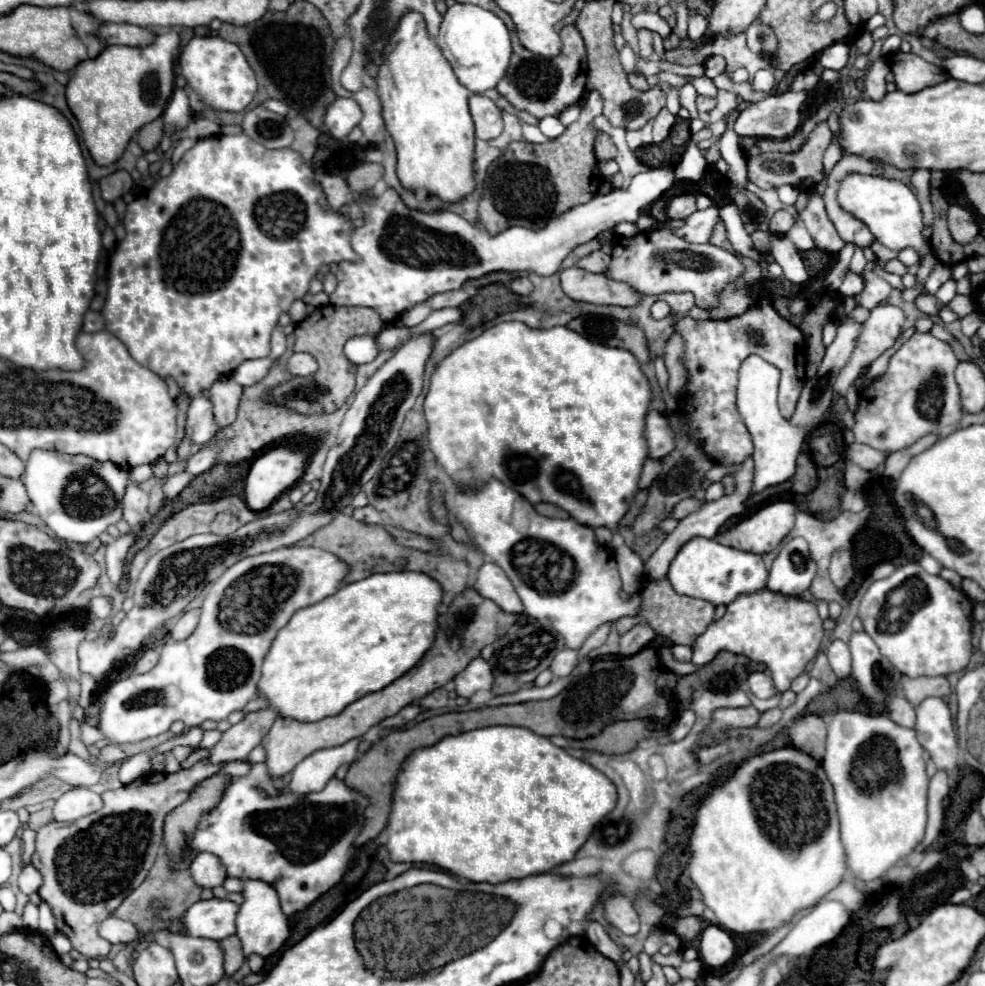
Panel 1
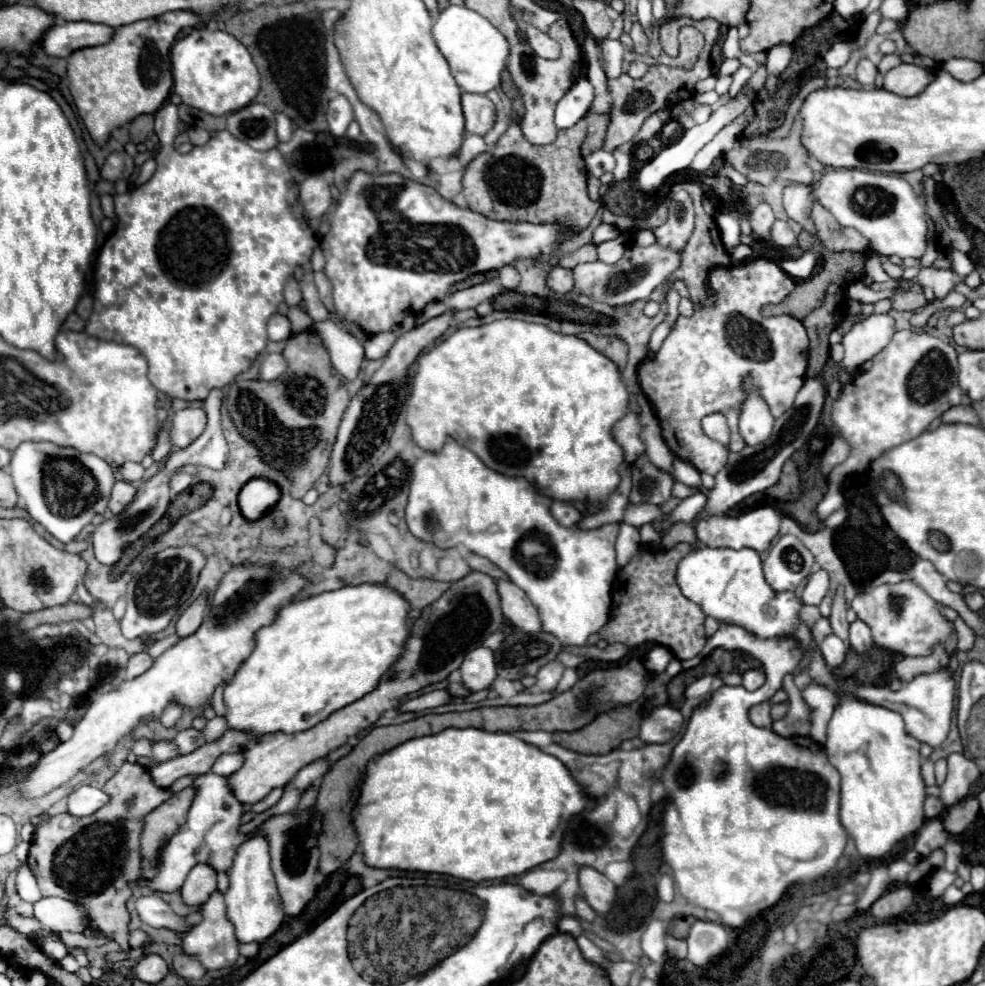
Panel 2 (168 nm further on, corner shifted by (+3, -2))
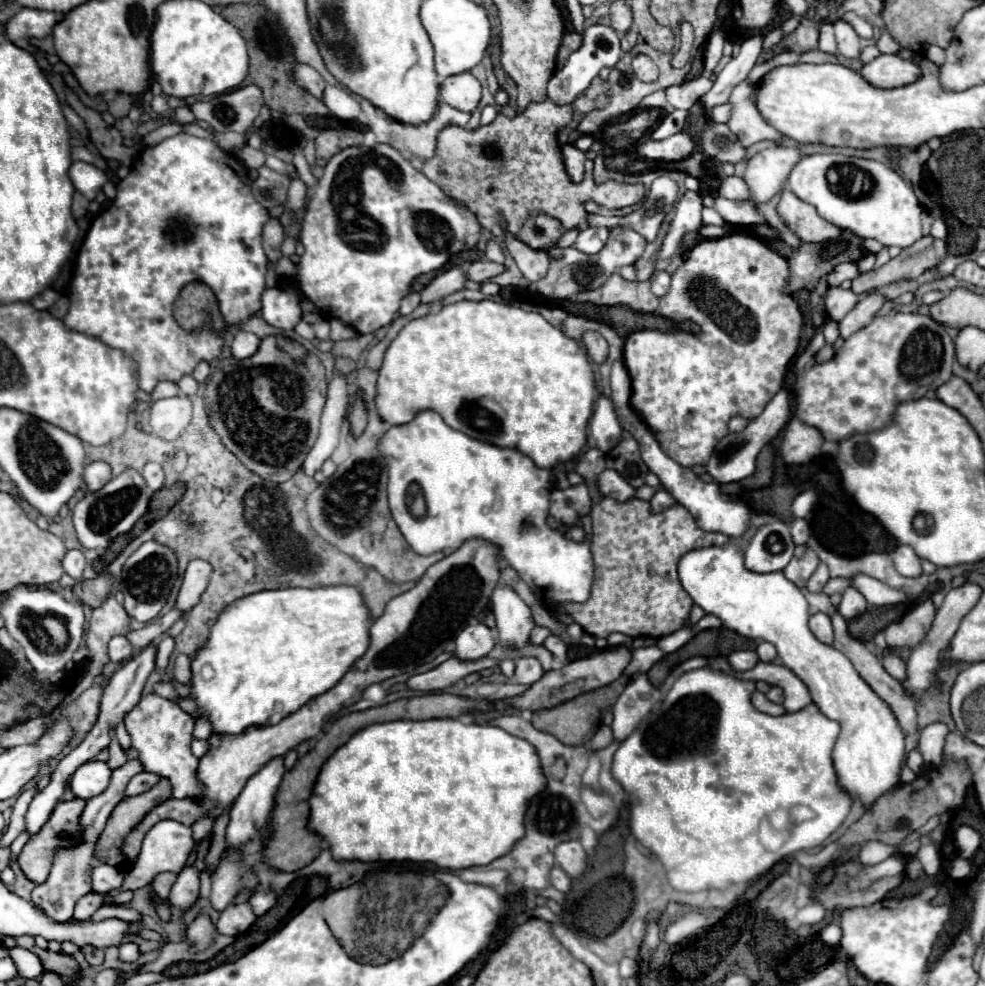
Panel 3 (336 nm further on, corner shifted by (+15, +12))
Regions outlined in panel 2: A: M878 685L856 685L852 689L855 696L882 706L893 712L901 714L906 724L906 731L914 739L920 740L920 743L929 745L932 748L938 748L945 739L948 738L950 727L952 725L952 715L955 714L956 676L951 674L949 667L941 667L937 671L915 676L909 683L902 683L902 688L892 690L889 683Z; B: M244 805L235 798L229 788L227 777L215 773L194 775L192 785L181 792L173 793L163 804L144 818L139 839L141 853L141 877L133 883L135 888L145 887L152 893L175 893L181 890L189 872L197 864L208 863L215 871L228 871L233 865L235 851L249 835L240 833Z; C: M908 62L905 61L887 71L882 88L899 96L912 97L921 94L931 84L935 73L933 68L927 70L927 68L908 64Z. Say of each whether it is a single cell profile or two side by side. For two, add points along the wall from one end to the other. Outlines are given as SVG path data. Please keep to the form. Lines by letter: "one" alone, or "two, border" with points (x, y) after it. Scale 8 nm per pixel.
A: one
B: two, border (191, 785), (194, 793), (183, 825), (160, 848), (155, 875), (149, 878), (141, 877)
C: one

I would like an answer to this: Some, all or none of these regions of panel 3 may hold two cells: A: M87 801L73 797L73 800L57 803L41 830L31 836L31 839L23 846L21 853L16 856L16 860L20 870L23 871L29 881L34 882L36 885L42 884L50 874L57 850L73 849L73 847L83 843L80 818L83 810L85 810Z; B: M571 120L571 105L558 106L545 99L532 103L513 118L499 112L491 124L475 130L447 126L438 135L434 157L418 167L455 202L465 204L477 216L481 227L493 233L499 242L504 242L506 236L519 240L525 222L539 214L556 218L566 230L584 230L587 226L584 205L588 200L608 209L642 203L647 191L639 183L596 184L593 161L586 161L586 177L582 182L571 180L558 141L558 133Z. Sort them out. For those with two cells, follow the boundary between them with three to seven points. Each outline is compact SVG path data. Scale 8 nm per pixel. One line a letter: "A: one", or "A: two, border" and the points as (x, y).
A: one
B: one

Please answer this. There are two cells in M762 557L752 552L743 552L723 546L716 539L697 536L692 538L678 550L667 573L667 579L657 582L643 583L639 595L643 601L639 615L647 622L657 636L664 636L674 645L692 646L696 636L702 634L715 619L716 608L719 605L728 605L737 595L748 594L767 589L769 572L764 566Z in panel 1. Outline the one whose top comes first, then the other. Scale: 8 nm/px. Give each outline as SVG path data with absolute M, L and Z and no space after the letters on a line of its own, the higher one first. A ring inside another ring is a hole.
M697 536L688 540L678 550L678 554L670 563L667 579L676 593L709 601L718 607L730 604L742 593L748 594L767 589L769 572L764 564L758 554L723 546L716 542L716 539Z
M668 579L643 583L639 595L643 601L639 615L657 636L664 636L674 645L692 646L696 636L702 634L715 619L717 606L700 598L680 595L672 588Z

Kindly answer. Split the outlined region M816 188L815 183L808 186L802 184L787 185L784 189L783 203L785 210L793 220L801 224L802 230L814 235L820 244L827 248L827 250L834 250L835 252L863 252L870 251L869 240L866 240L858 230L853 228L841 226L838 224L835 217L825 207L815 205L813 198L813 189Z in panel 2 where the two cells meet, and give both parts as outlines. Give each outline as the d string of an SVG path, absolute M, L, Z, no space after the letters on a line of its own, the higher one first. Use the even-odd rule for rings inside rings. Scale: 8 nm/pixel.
M815 183L808 186L802 184L787 185L783 194L783 203L788 216L801 224L802 230L814 236L816 231L809 219L809 213L811 207L816 206L813 198L813 189L815 188Z
M811 207L809 219L816 231L816 239L827 250L835 252L863 252L870 251L869 240L866 240L858 230L841 226L835 217L825 207Z

